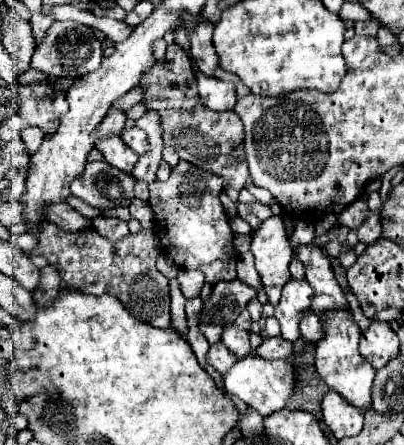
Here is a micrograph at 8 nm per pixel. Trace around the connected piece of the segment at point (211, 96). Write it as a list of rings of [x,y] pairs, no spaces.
[[[198,72],[196,78],[198,94],[204,106],[210,110],[232,110],[236,104],[236,86],[232,82],[218,80],[214,76],[206,76]]]

